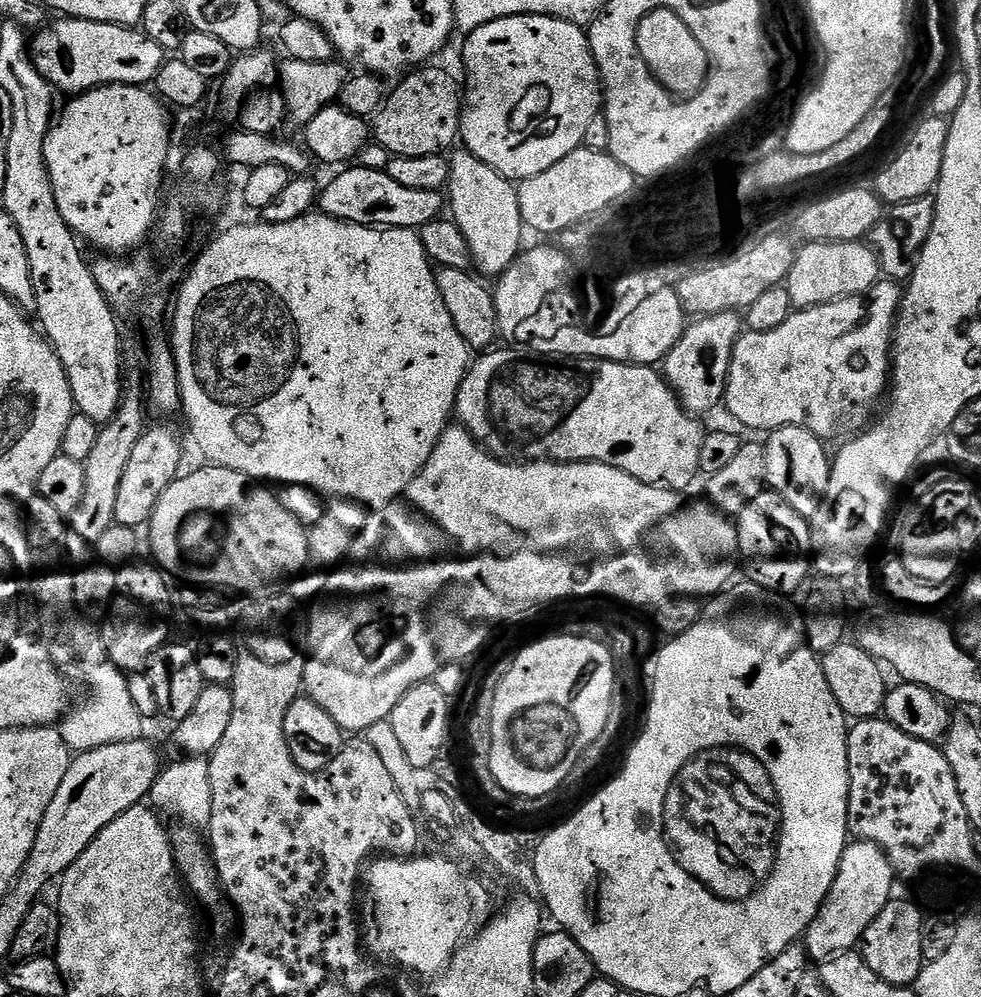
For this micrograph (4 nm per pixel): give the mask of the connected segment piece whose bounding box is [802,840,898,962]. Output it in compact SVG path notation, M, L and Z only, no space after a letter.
M856 840L849 843L840 859L840 869L818 910L818 914L810 922L810 926L802 937L804 949L808 951L809 961L823 962L833 956L838 956L842 952L851 952L863 941L866 930L882 910L894 898L892 887L898 884L898 877L892 863L888 861L886 854L876 844L871 844L865 840Z

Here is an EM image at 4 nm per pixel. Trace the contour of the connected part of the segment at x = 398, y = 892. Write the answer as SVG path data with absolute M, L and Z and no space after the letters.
M420 855L376 858L365 867L362 896L368 899L368 913L362 916L366 925L362 944L377 961L389 960L405 973L435 978L448 967L469 933L488 923L494 907L487 886L462 865L444 856Z

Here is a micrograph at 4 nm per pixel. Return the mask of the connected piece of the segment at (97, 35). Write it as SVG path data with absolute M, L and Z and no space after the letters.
M56 18L56 21L52 25L50 24L39 29L40 37L37 38L36 44L34 40L34 59L36 69L52 83L53 88L61 93L79 94L88 92L91 88L99 88L102 84L148 86L155 81L158 70L166 59L166 49L158 46L158 42L154 42L154 38L150 38L136 26L107 24L97 20L77 20L75 18Z

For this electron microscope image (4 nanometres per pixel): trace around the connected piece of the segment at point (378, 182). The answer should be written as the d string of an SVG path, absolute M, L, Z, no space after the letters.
M348 166L343 170L337 171L340 172L336 177L333 178L332 181L329 182L328 185L321 187L318 192L318 208L321 213L325 216L333 216L336 220L344 220L348 224L367 224L369 226L375 226L378 228L410 228L413 230L418 230L422 227L423 224L428 224L430 221L437 219L441 215L440 212L445 211L446 208L446 200L440 192L431 192L430 190L414 190L410 186L402 186L402 182L394 182L394 178L390 178L390 174L386 170L381 170L380 172L376 168L352 168L356 166Z

